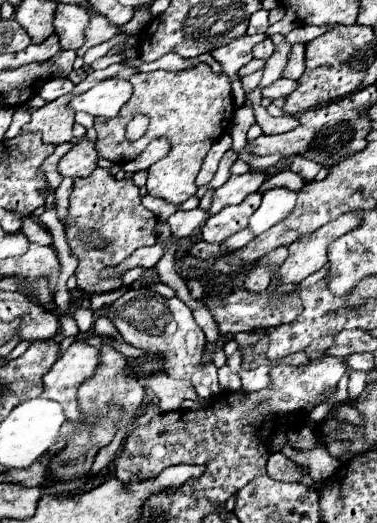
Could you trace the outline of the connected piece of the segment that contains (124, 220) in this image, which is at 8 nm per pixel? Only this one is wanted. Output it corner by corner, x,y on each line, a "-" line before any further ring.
96,168
92,176
76,178
74,190
70,194
70,210
66,220
66,234
72,254
78,256
80,264
76,268
78,288
90,294
110,292
120,288
118,280
100,280
100,272
120,260
128,258
140,246
152,246
156,242
154,232
156,216
146,210
140,202
138,188
130,178
116,180
106,168

